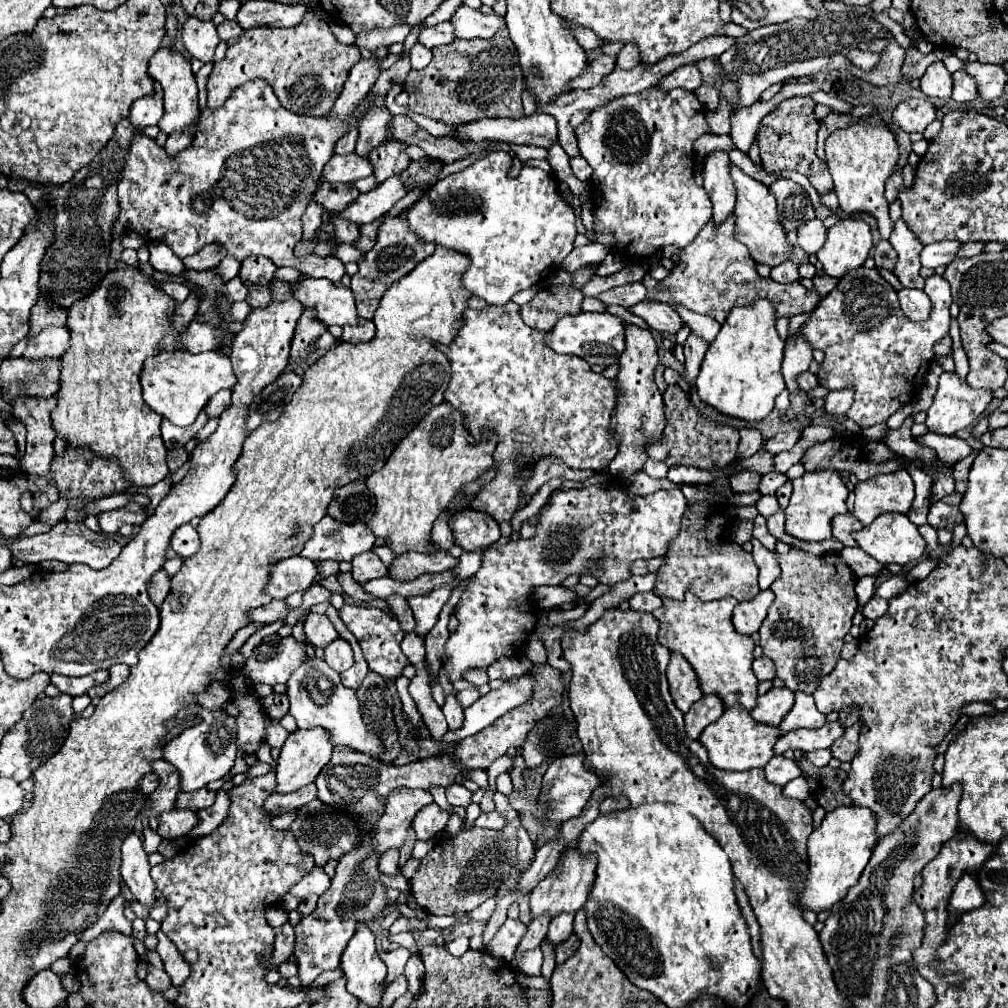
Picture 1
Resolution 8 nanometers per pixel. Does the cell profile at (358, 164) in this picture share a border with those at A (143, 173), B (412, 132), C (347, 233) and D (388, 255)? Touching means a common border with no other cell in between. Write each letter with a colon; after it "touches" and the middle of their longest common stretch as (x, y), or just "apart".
A: touches (324, 166)
B: apart
C: apart
D: apart

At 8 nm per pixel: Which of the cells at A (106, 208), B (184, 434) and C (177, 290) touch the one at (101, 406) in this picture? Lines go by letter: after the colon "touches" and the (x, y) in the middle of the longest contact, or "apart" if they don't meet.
A: touches (90, 292)
B: touches (161, 436)
C: touches (166, 293)

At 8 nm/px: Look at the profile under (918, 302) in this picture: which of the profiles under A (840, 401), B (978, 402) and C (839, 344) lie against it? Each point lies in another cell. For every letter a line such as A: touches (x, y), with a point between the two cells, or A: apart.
A: apart
B: apart
C: touches (912, 318)

